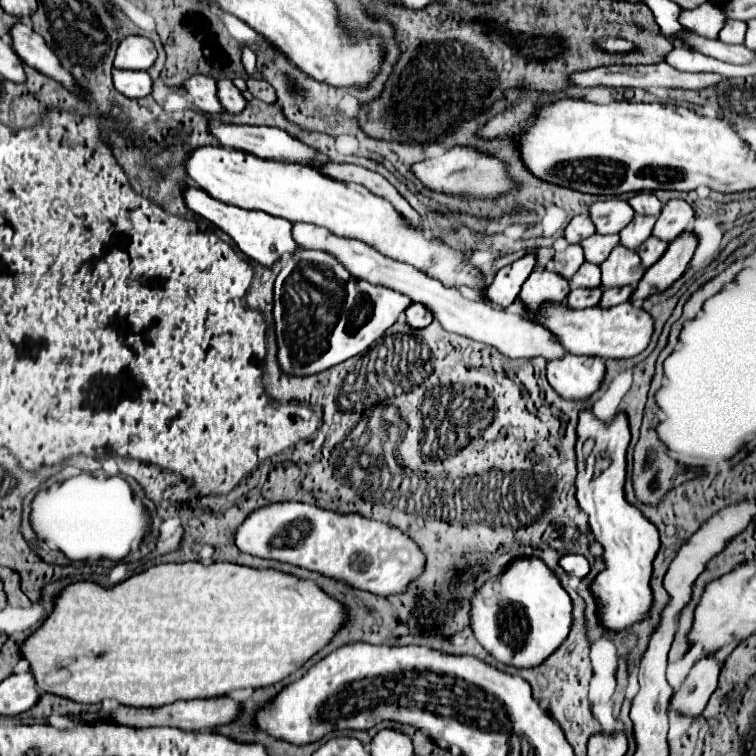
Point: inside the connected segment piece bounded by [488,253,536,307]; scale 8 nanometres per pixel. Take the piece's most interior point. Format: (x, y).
(506, 284)

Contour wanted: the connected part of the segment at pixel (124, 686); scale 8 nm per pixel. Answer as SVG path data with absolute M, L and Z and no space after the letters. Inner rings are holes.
M198 561L162 563L138 575L132 575L130 579L110 589L94 581L78 581L78 583L66 585L54 601L54 611L20 645L20 655L30 663L30 673L36 681L36 687L44 693L66 697L76 703L102 703L104 699L116 699L118 703L128 707L162 707L174 701L212 699L236 689L246 689L246 687L256 689L256 687L266 687L276 681L282 681L292 671L302 667L314 653L318 653L334 637L334 633L344 625L344 621L346 621L344 609L340 609L336 601L330 599L324 591L320 591L318 585L312 581L304 581L274 569L252 569L252 567L234 565L234 563L212 563L212 565L202 565Z

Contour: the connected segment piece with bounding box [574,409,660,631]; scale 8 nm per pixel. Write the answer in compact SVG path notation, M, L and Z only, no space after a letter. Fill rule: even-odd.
M584 409L578 415L578 441L576 441L576 499L580 509L588 515L590 531L594 539L604 547L606 569L596 577L592 591L598 599L598 615L600 621L612 629L622 631L628 625L642 621L652 607L650 597L650 577L652 577L652 561L660 547L658 529L640 513L638 507L626 501L624 497L624 477L626 477L626 449L630 443L630 429L626 413L616 413L612 423L598 421L592 411ZM586 439L594 439L596 445L592 453L584 455L582 445ZM608 453L610 465L602 471L592 471L592 465L598 455Z

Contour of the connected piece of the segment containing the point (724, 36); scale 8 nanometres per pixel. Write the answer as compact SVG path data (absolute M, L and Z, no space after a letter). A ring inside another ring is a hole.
M726 21L718 39L724 43L744 43L744 33L746 33L746 23L744 21Z

